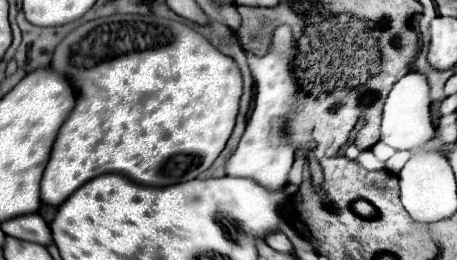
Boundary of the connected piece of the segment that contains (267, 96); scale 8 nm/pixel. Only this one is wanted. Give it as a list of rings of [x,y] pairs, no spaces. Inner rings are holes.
[[[281,25],[273,33],[271,47],[267,55],[255,57],[247,55],[257,95],[255,95],[255,109],[247,123],[247,129],[239,141],[237,151],[227,161],[227,175],[233,177],[249,177],[257,183],[263,183],[267,189],[281,189],[287,185],[287,173],[293,165],[295,149],[287,137],[287,123],[299,109],[297,99],[297,85],[291,75],[291,49],[293,49],[293,35],[291,27]]]

